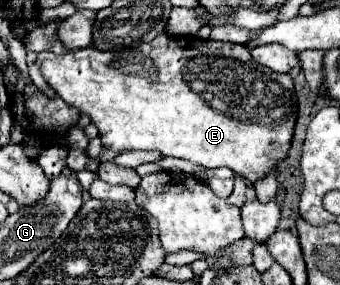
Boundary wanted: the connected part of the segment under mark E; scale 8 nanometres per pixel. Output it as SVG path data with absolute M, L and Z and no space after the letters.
M162 32L152 42L140 44L134 50L100 52L88 46L68 50L62 56L40 52L36 66L48 86L68 106L90 116L106 150L154 150L162 156L184 158L204 168L226 166L250 184L260 180L288 154L296 122L294 82L288 74L274 74L254 62L250 50L244 50L244 46Z

